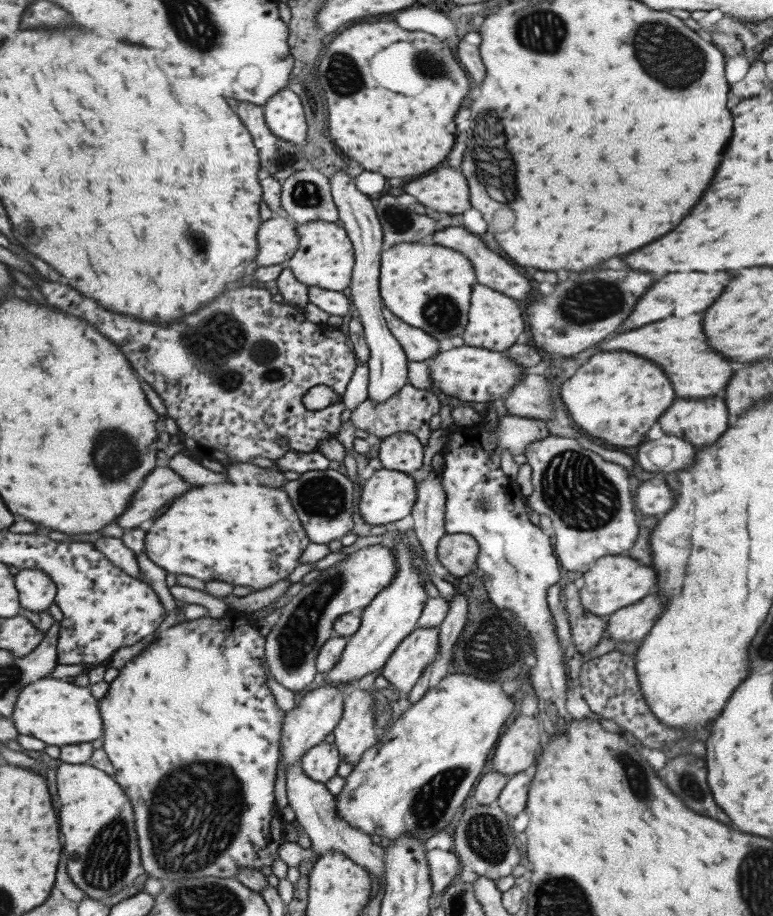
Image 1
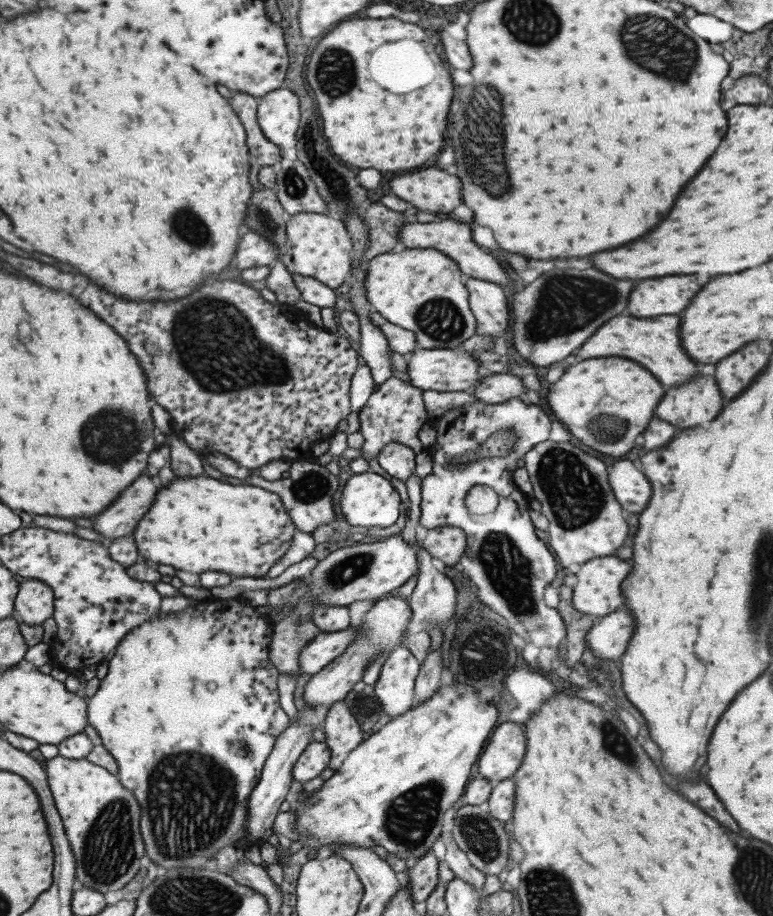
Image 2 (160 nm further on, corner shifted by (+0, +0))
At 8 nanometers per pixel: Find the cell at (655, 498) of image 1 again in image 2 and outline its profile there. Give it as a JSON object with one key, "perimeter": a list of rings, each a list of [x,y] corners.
{"perimeter":[[[627,459],[616,461],[608,470],[609,486],[622,510],[633,513],[645,508],[651,498],[651,487],[643,473]]]}

